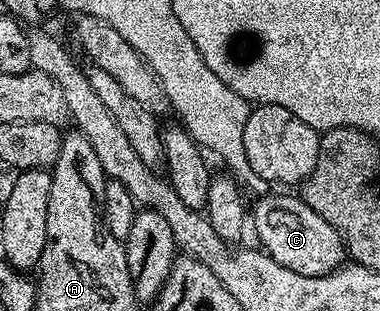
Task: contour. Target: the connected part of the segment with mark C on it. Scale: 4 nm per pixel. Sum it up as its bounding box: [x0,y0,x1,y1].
[250,191,346,277]

